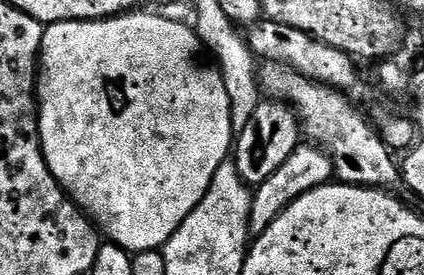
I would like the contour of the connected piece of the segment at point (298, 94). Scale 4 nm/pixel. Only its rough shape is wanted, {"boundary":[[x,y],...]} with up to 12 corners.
{"boundary":[[287,63],[260,87],[298,112],[337,182],[397,192],[399,160],[347,92]]}

